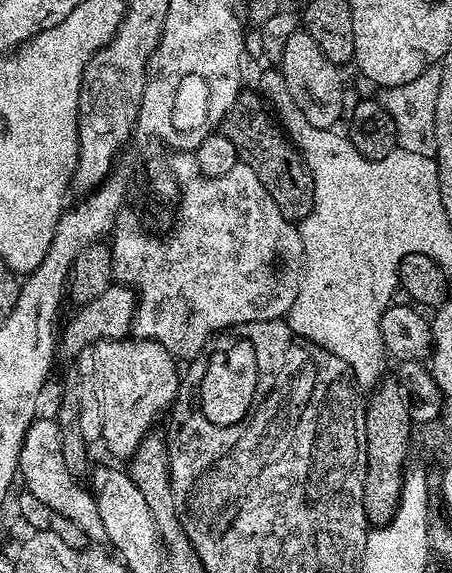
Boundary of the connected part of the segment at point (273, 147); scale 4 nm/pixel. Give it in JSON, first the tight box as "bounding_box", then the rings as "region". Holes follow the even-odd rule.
{"bounding_box":[229,100,315,224],"region":[[[240,100],[229,115],[229,136],[239,153],[239,160],[253,172],[257,172],[257,180],[265,184],[269,196],[273,196],[273,204],[285,216],[285,220],[292,224],[298,224],[313,212],[313,192],[315,181],[303,161],[302,154],[294,145],[289,144],[288,139],[281,133],[280,127],[271,123],[269,115],[263,111],[263,104],[259,100],[246,102]],[[279,132],[281,135],[279,135]]]}

